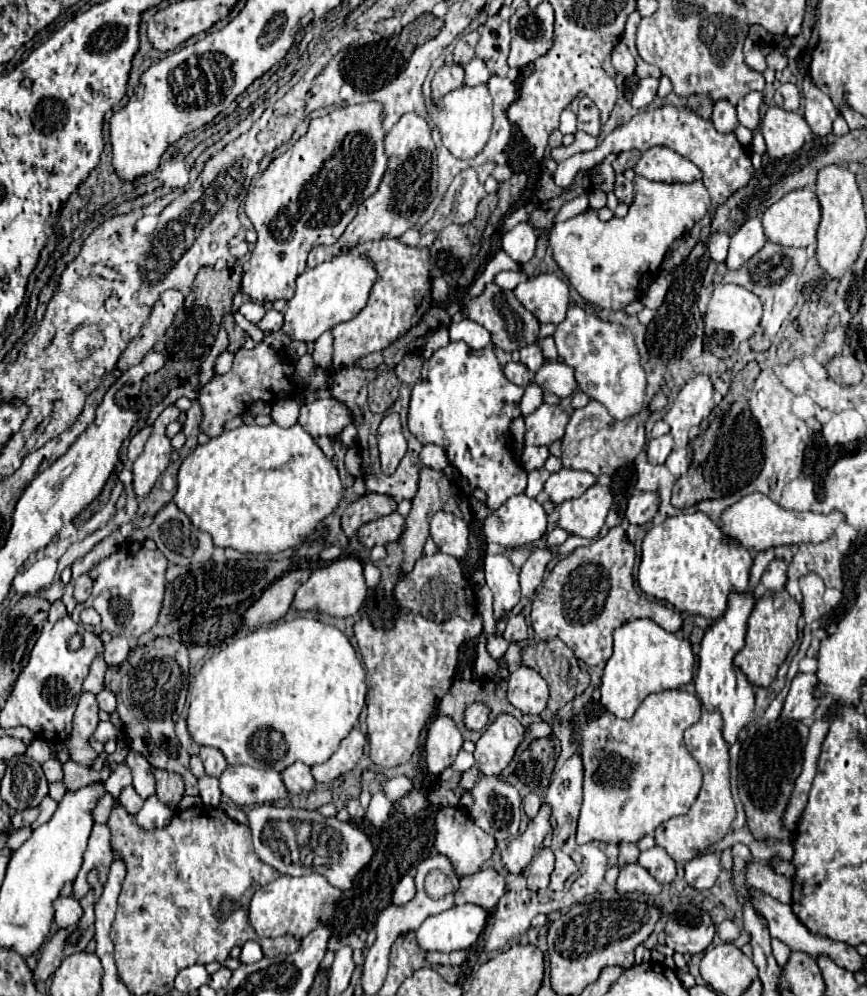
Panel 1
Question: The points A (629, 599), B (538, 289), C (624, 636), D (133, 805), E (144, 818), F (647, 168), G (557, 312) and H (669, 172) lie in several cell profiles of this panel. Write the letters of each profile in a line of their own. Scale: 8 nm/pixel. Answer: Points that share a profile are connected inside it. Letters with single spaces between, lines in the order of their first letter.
A
B G
C
D
E
F H

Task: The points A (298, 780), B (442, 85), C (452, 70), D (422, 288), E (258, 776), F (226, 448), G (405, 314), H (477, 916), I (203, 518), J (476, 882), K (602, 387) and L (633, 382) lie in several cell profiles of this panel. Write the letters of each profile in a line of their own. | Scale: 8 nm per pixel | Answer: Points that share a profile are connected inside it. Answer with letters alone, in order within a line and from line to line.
A
B C
D G
E
F I
H
J
K L

